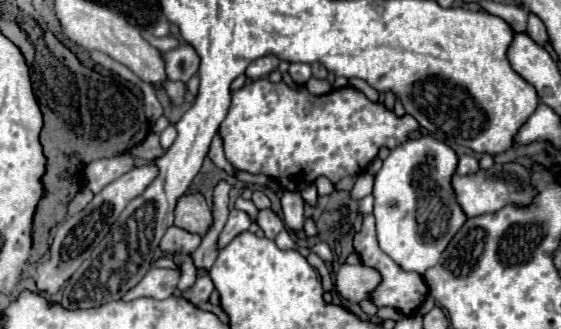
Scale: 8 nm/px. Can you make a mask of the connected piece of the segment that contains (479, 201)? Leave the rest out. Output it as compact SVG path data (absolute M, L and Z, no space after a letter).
M494 163L490 169L480 169L474 175L464 175L460 177L458 173L452 175L452 189L456 193L456 201L460 209L466 213L466 217L476 217L484 213L496 213L500 207L508 203L518 203L518 205L528 205L536 191L530 185L530 173L524 165L518 163Z

